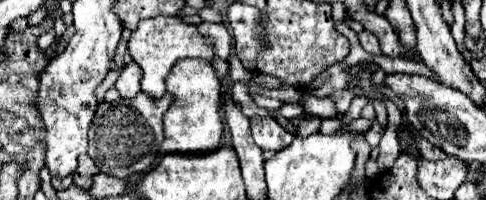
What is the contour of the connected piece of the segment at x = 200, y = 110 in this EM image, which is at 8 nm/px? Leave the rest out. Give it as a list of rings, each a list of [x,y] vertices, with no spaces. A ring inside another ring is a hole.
[[[199,58],[179,60],[169,76],[165,78],[167,92],[175,96],[173,104],[163,116],[165,140],[159,146],[159,154],[179,152],[179,154],[209,154],[221,146],[223,118],[219,108],[219,80],[209,62]]]

